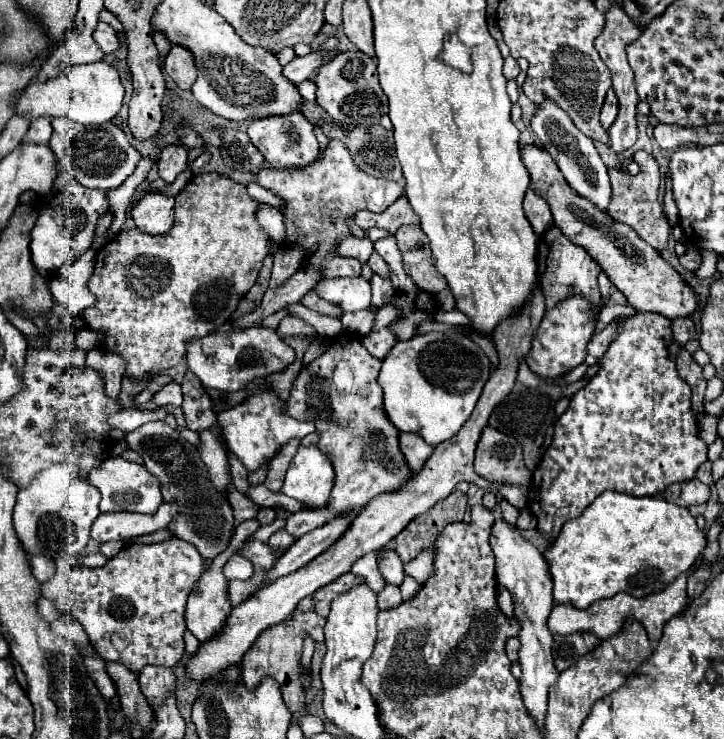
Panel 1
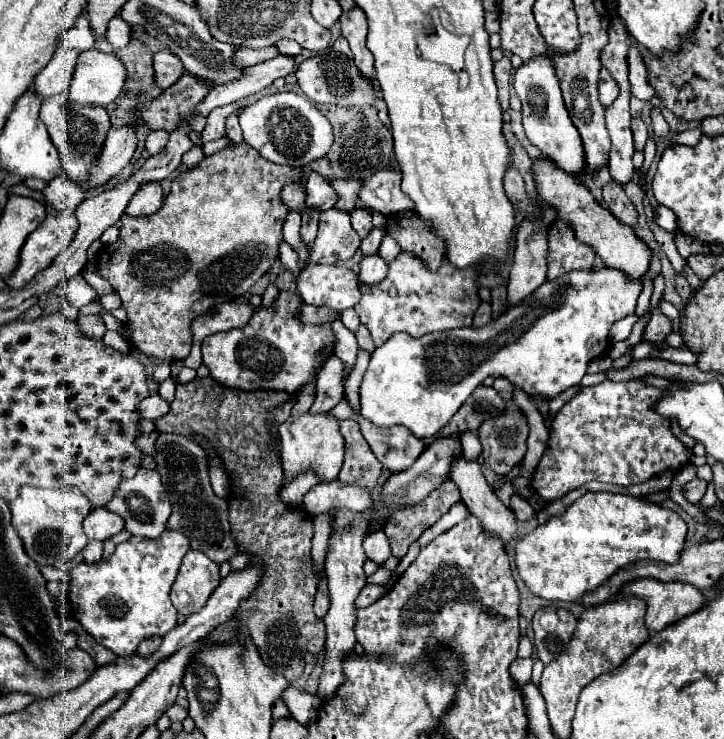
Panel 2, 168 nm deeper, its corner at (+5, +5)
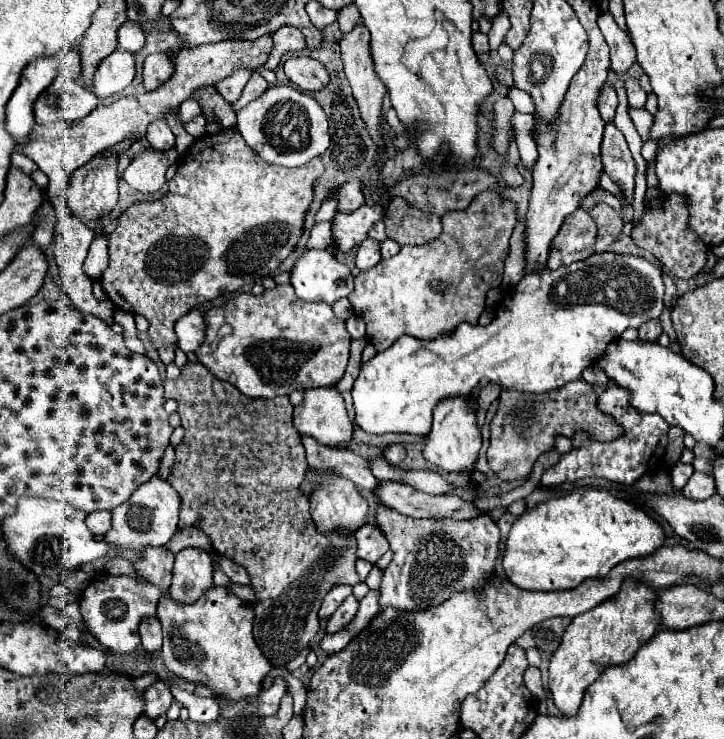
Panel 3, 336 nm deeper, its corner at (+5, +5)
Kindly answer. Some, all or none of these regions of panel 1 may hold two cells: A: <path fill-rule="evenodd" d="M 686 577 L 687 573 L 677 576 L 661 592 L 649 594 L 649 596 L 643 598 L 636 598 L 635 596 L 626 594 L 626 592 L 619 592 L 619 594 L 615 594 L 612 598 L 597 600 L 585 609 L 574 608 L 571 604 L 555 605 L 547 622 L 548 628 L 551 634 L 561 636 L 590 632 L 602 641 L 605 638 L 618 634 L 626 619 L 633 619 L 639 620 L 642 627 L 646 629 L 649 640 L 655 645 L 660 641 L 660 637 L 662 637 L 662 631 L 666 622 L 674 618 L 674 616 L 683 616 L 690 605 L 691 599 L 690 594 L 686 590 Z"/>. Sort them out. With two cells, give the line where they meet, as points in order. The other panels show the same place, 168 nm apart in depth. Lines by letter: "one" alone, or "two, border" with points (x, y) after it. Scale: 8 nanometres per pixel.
A: one

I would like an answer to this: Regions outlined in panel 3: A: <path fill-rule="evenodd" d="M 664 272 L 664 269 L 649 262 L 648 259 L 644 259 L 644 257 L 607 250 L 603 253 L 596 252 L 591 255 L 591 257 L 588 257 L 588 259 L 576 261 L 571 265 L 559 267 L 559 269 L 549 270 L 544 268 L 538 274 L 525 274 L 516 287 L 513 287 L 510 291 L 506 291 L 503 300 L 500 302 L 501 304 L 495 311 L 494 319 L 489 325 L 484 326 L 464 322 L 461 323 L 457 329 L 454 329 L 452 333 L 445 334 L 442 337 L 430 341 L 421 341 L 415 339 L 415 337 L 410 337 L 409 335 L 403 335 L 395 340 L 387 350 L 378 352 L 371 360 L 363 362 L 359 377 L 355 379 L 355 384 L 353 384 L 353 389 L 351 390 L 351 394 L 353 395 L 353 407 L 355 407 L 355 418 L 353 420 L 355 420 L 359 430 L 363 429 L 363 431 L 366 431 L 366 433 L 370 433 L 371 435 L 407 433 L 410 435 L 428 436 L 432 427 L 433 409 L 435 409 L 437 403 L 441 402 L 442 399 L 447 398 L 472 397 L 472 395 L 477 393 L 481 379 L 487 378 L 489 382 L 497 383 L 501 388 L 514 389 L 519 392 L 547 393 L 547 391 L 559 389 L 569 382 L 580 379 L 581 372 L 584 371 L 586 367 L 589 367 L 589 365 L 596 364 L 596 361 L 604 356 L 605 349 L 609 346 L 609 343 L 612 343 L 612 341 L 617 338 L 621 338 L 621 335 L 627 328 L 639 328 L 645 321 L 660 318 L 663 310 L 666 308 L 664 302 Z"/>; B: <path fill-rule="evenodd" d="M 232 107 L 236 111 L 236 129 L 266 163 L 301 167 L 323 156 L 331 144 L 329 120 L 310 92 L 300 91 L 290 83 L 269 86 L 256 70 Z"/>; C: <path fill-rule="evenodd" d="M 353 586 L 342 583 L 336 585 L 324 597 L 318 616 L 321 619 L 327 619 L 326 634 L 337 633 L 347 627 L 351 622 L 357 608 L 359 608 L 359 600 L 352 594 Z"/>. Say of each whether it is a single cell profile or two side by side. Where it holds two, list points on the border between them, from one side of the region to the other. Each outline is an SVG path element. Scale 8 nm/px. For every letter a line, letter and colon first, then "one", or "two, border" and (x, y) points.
A: one
B: two, border (269, 86), (257, 98), (247, 102), (236, 113)
C: two, border (351, 593), (338, 607), (327, 620)

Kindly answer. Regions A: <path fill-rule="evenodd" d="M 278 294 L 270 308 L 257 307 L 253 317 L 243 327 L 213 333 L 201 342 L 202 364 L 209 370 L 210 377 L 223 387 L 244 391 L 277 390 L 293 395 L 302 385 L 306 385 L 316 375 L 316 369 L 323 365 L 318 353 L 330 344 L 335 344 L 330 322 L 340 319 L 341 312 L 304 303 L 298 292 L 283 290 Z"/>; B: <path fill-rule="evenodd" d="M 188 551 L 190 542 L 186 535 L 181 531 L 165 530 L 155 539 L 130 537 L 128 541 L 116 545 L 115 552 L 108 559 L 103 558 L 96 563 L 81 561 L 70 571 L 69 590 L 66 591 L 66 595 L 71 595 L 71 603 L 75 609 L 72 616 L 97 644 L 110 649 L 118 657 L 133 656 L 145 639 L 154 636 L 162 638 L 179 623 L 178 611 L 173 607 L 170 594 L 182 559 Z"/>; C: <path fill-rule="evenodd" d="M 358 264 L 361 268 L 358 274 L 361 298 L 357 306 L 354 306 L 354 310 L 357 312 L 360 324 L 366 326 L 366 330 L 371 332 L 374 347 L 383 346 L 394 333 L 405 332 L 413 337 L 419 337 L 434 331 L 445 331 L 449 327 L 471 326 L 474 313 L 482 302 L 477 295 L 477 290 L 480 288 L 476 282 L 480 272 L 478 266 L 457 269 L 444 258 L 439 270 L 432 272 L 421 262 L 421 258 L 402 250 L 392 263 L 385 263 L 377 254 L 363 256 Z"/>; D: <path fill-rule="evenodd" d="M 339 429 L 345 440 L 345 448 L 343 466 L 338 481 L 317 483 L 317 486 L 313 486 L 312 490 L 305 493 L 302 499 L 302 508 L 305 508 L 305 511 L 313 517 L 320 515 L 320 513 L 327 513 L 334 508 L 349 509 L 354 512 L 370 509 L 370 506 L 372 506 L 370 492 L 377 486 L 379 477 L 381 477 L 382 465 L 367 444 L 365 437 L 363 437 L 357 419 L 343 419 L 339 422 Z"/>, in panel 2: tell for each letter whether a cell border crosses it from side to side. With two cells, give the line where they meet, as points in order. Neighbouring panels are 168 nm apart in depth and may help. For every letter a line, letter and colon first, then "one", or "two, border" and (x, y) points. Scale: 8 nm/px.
A: two, border (304, 303), (298, 312), (298, 317), (302, 322), (329, 323)
B: one
C: two, border (388, 264), (385, 277), (380, 282), (376, 284), (360, 283)
D: two, border (338, 480), (348, 484), (357, 484), (370, 491)

